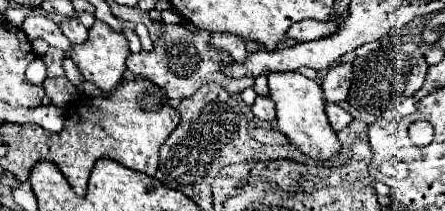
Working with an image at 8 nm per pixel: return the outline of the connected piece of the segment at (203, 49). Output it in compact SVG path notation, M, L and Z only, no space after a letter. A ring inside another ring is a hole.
M164 25L162 37L154 43L154 49L150 53L140 51L136 55L130 55L126 61L128 71L134 77L140 79L148 79L154 85L162 87L170 99L186 99L192 97L202 85L208 83L218 83L220 87L224 87L230 95L236 95L240 91L244 91L246 87L254 85L254 79L232 79L232 85L228 85L228 77L220 71L220 61L228 61L230 63L230 55L222 49L212 49L206 41L210 39L208 31L200 31L196 35L192 35L184 25Z

